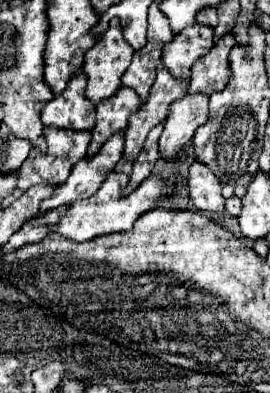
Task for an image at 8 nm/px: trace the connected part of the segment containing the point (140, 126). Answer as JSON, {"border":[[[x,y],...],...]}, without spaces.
{"border":[[[161,64],[157,66],[157,80],[151,88],[149,98],[145,104],[141,104],[137,114],[133,114],[129,130],[125,130],[123,158],[129,162],[137,160],[137,154],[141,152],[149,130],[167,120],[169,106],[187,94],[187,84],[189,82],[177,82]]]}

